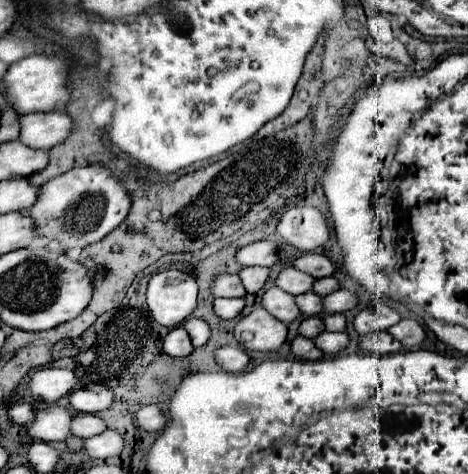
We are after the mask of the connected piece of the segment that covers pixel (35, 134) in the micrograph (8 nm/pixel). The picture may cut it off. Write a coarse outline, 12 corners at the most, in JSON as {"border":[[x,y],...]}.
{"border":[[65,112],[21,116],[19,140],[31,148],[61,144],[73,132]]}

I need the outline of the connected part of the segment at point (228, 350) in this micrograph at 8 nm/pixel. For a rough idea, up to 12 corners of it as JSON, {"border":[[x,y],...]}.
{"border":[[231,346],[217,348],[215,360],[225,372],[241,372],[247,352]]}

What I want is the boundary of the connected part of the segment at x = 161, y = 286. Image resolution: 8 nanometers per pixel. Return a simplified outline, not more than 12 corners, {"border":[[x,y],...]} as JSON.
{"border":[[181,270],[147,286],[153,320],[175,328],[197,304],[197,282]]}

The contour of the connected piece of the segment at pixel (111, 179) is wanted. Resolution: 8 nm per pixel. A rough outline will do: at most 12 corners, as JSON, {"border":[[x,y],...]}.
{"border":[[101,164],[43,184],[29,208],[39,236],[99,242],[131,196]]}

